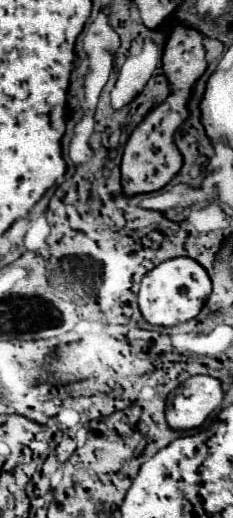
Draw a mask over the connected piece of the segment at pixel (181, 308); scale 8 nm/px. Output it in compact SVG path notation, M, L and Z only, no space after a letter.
M174 257L156 265L144 275L138 293L138 305L150 325L178 325L188 319L194 319L204 307L210 293L212 281L206 269L190 257Z

